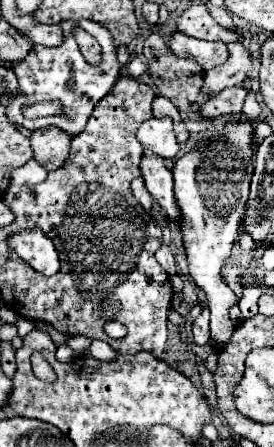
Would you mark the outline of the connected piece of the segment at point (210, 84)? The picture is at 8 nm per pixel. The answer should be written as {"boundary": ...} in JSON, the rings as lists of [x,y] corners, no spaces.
{"boundary":[[[227,44],[229,60],[221,64],[221,68],[213,68],[205,72],[205,88],[207,92],[221,92],[229,86],[237,86],[245,82],[253,70],[253,56],[243,44]]]}

